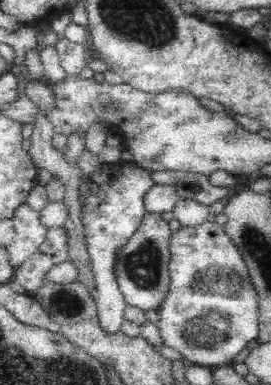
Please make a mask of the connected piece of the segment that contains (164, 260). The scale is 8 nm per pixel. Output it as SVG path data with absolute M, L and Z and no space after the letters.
M146 213L141 220L140 228L133 232L129 240L121 246L117 252L117 264L115 264L115 276L119 291L128 305L140 308L141 310L156 310L163 303L165 296L169 294L169 238L172 231L169 223L160 214Z

